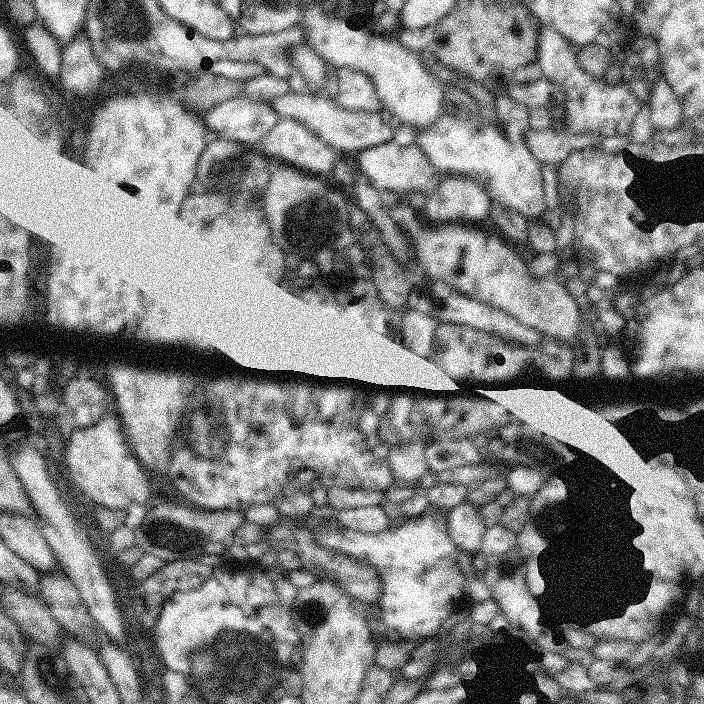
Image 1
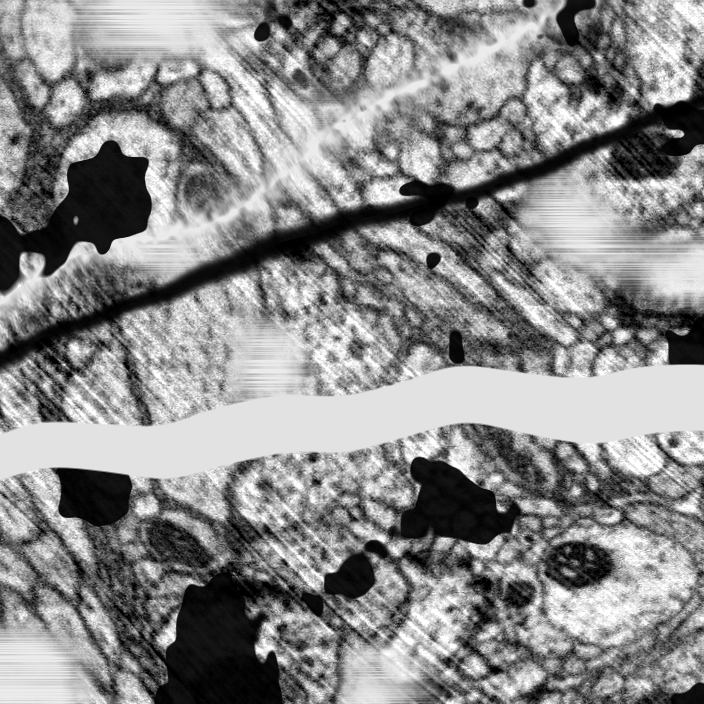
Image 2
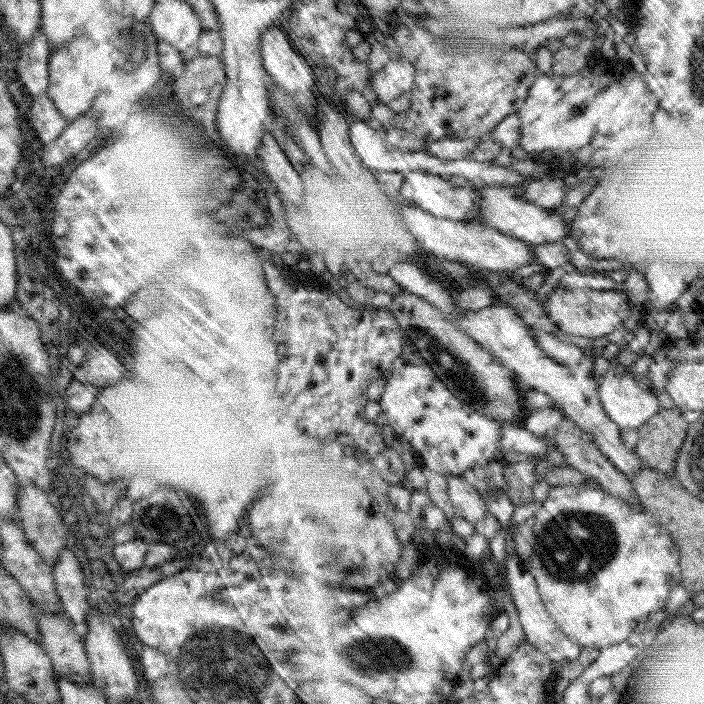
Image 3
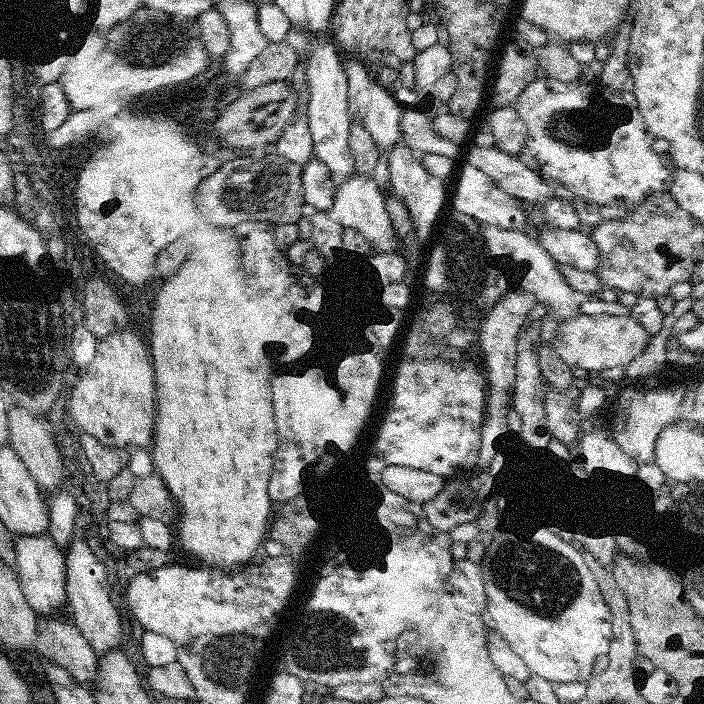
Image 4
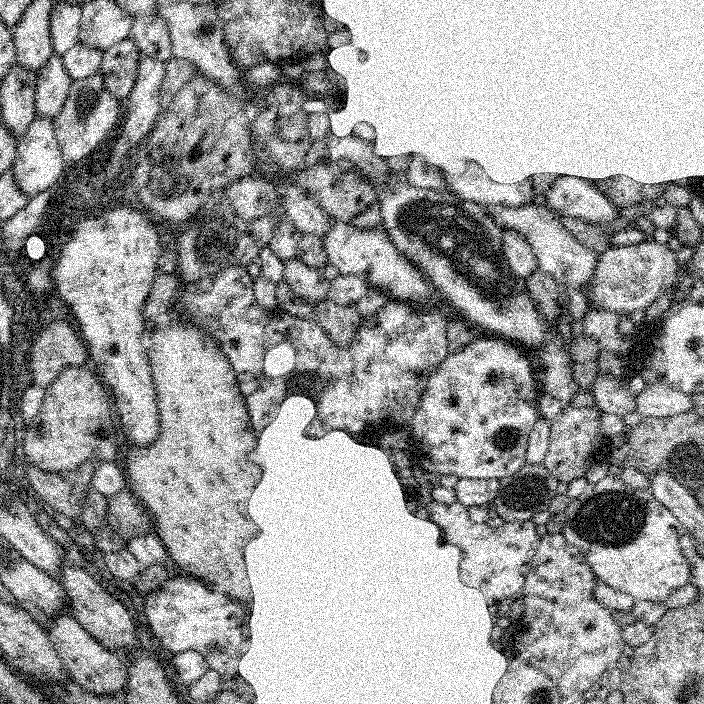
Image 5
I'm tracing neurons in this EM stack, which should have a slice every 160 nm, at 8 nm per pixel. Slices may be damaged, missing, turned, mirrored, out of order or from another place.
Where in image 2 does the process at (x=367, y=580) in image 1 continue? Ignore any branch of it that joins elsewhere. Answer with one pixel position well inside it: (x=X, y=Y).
(x=320, y=557)

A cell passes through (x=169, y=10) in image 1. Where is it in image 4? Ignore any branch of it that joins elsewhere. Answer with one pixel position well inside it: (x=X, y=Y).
(x=244, y=17)

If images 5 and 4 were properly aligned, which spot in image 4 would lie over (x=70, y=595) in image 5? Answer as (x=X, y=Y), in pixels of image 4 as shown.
(x=53, y=528)

